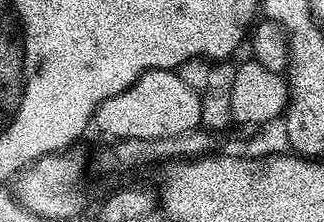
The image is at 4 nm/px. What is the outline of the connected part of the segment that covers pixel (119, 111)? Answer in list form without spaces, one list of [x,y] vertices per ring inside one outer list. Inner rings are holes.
[[[146,71],[129,89],[101,101],[95,110],[94,130],[108,135],[108,140],[121,139],[156,139],[157,137],[177,137],[177,133],[189,133],[201,124],[200,92],[189,89],[185,81],[175,71]]]

